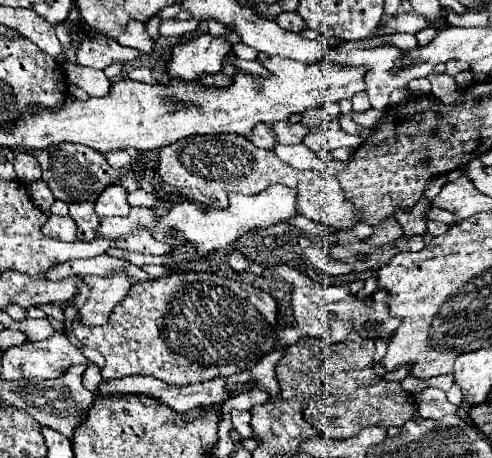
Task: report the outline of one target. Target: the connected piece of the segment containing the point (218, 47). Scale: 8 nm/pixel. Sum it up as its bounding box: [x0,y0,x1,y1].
[169,26,241,80]

